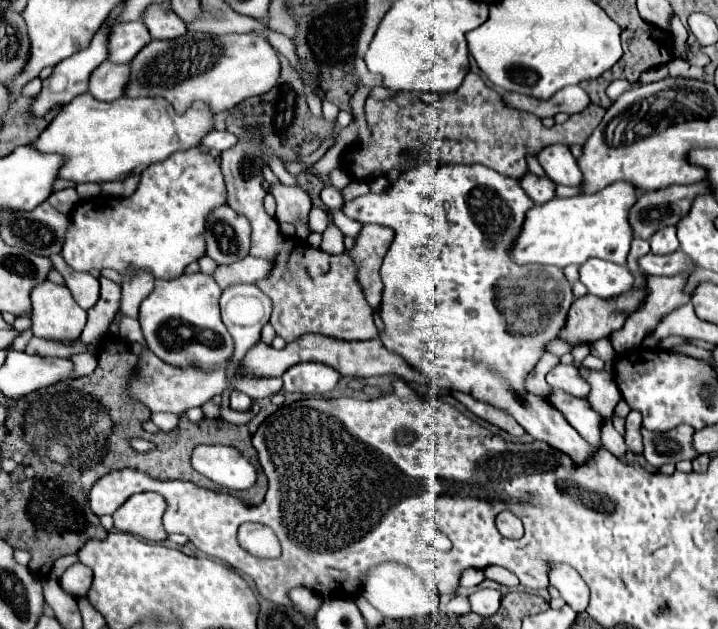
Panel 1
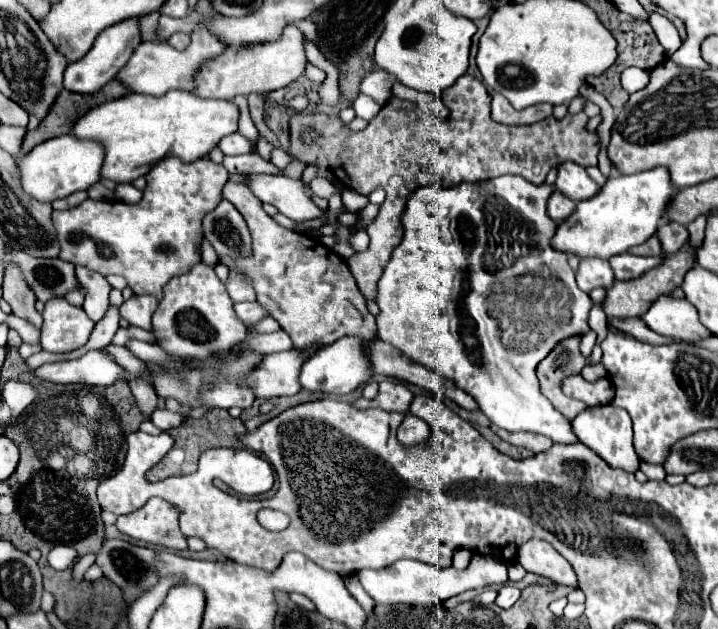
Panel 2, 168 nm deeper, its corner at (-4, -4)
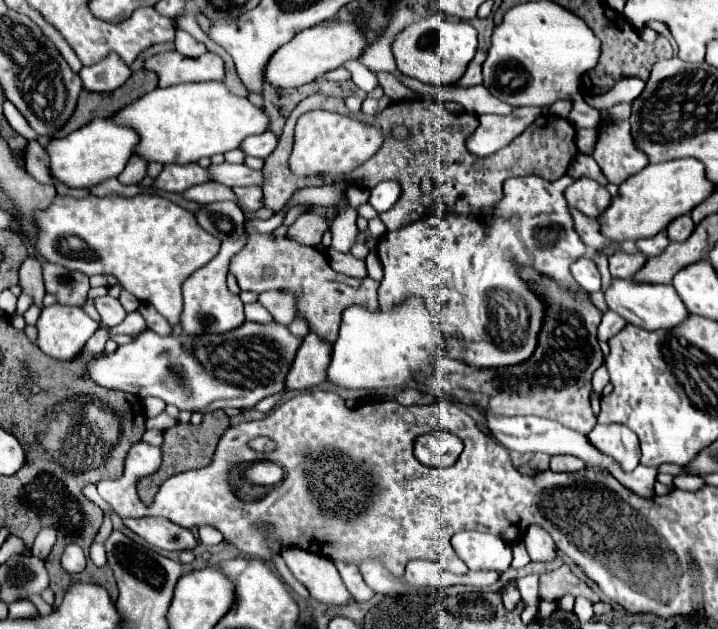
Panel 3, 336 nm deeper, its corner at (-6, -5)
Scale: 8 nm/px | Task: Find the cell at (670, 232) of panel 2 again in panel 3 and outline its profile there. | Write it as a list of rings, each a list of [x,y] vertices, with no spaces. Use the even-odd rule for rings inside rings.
[[[682,215],[682,217],[676,217],[668,227],[666,227],[666,233],[668,233],[668,239],[670,241],[686,241],[694,231],[694,221],[690,215]]]

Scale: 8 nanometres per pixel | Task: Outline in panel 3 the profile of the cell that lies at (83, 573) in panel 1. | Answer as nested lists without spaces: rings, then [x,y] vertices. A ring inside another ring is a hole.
[[[92,543],[92,547],[90,547],[90,559],[94,561],[94,565],[98,565],[98,567],[102,567],[104,563],[106,563],[106,551],[104,545],[102,543]]]

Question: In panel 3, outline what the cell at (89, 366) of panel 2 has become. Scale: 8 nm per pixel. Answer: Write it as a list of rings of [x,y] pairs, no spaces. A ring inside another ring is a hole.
[[[244,321],[240,327],[226,333],[204,333],[204,335],[156,335],[150,329],[138,335],[132,343],[122,345],[116,353],[100,357],[88,365],[88,375],[102,387],[126,391],[140,399],[158,397],[168,405],[176,405],[180,411],[210,413],[224,407],[252,409],[258,401],[268,395],[280,393],[286,383],[286,375],[292,367],[296,351],[302,339],[294,337],[290,329],[278,321],[252,323]]]

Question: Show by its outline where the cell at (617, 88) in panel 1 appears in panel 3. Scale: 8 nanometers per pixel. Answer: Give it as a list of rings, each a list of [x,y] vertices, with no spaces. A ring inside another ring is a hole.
[[[582,128],[576,132],[575,142],[577,148],[584,154],[591,155],[598,136],[597,128]]]

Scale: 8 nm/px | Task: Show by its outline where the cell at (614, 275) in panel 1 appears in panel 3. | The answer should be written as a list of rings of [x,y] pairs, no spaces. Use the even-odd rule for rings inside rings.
[[[580,257],[578,261],[574,261],[570,271],[572,271],[572,277],[580,283],[582,289],[586,289],[588,293],[600,291],[600,287],[602,287],[600,273],[598,273],[598,269],[596,269],[596,265],[590,257]]]

